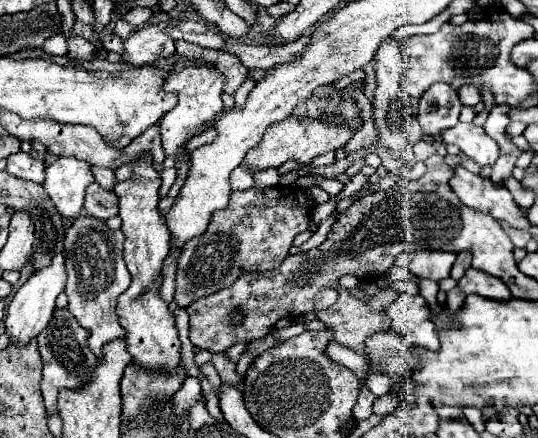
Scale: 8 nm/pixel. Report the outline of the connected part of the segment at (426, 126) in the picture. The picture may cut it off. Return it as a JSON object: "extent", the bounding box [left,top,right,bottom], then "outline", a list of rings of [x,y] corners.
{"extent":[419,84,461,136],"outline":[[[433,84],[419,100],[419,124],[423,134],[439,136],[459,122],[461,102],[449,84]]]}

